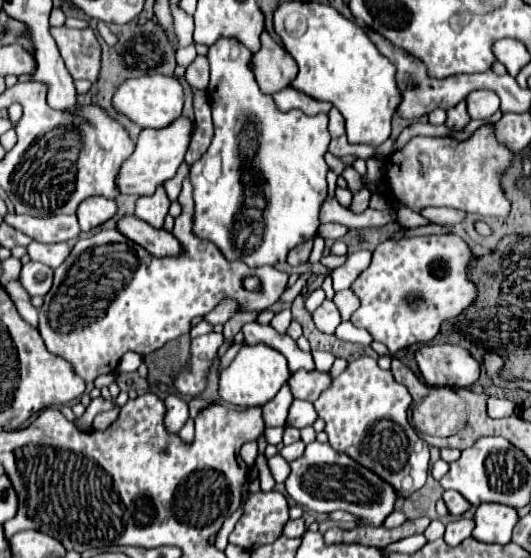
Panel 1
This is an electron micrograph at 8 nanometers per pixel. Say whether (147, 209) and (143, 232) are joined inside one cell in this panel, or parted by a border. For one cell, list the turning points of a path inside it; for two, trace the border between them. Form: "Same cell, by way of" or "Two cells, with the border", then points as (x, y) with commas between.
Two cells, with the border (135, 216), (143, 222), (147, 221), (152, 227), (163, 228)

